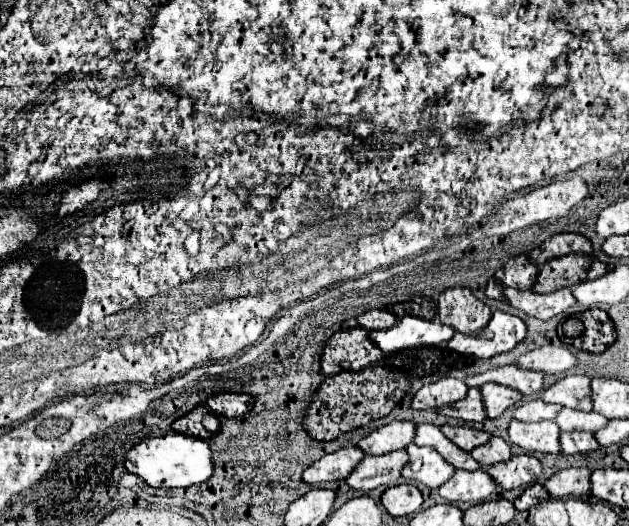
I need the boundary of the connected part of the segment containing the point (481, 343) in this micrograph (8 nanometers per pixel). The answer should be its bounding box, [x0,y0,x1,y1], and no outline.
[448,311,526,359]

